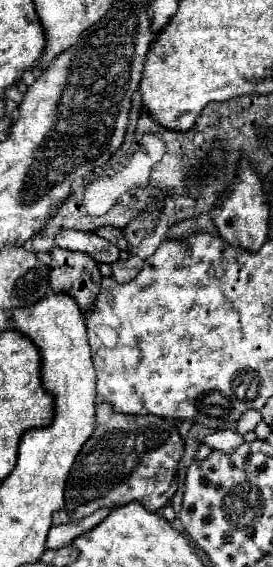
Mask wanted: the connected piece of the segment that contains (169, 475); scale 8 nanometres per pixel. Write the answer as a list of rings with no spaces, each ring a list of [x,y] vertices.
[[[96,404],[96,430],[82,446],[66,480],[64,502],[70,520],[82,520],[104,506],[142,502],[150,512],[166,506],[178,490],[176,470],[184,454],[178,428],[158,416],[118,414],[110,404]]]

